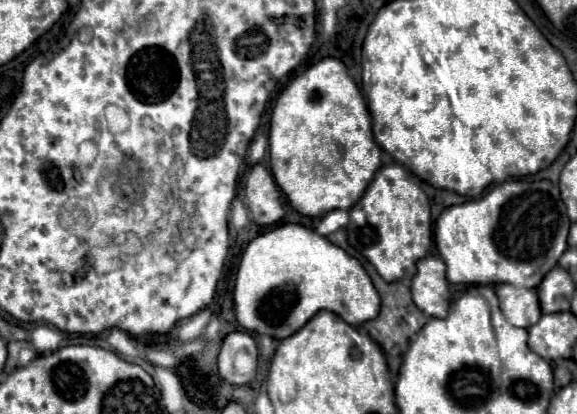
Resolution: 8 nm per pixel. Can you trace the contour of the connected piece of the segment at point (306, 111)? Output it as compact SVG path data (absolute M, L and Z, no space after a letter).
M325 58L291 80L291 84L277 98L271 112L269 130L271 170L279 188L287 194L291 206L303 216L323 216L331 210L349 210L359 202L365 186L381 166L381 148L373 140L371 114L353 78L341 60Z

